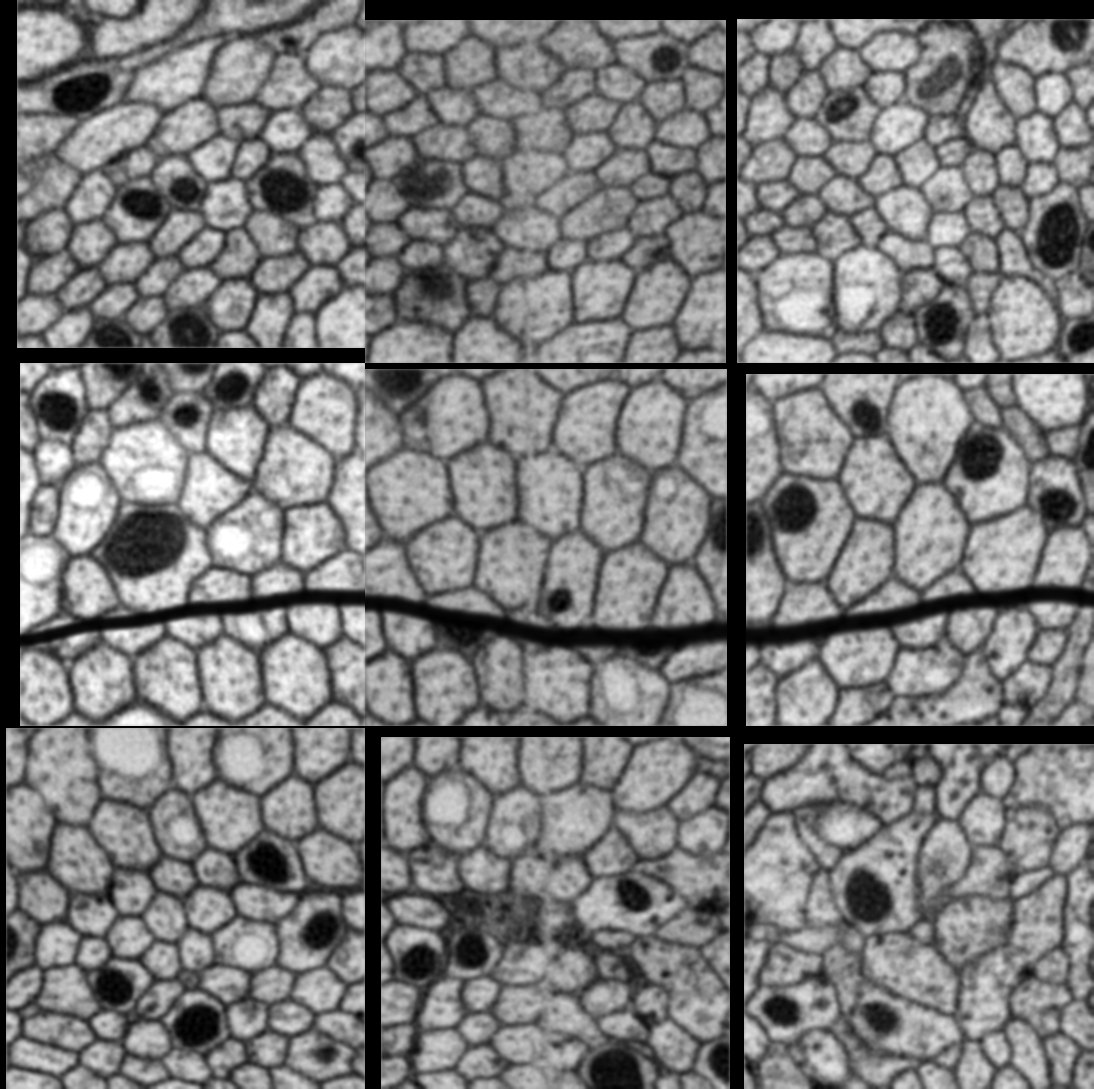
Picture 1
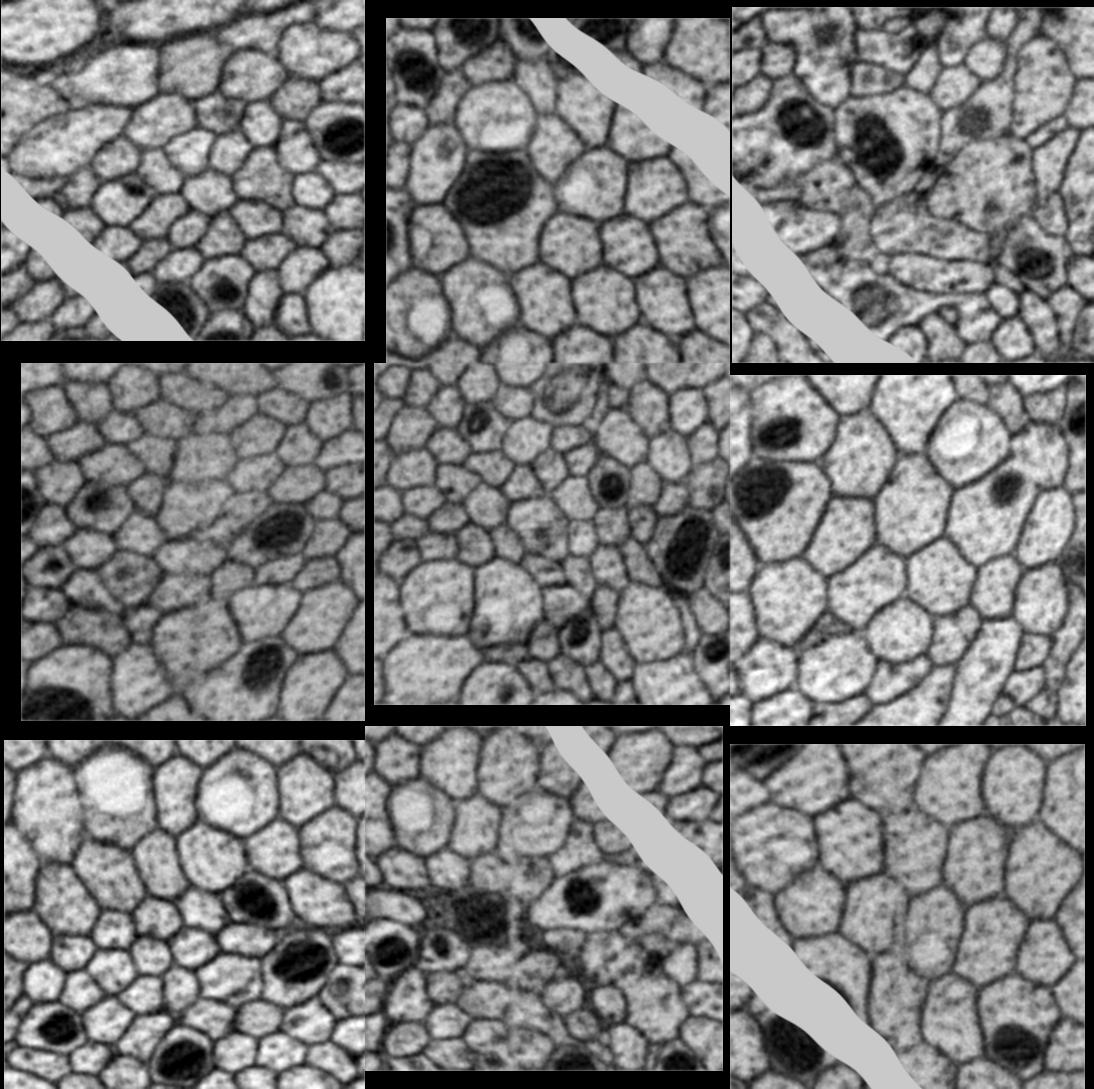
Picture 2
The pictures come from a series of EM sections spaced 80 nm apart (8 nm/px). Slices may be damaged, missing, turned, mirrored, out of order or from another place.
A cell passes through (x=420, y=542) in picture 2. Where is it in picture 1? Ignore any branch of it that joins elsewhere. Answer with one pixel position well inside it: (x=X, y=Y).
(x=790, y=240)

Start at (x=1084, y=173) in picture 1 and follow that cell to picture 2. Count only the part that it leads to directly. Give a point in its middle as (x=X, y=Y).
(x=708, y=482)

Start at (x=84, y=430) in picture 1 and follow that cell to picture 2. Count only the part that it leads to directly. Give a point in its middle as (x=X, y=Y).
(x=441, y=109)

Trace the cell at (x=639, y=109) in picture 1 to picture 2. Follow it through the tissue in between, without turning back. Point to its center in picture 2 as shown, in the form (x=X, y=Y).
(x=300, y=445)

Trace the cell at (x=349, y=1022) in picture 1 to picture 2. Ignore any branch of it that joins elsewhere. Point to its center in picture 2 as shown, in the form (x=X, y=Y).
(x=336, y=1061)

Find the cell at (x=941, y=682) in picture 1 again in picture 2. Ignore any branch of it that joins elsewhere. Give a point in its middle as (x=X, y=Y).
(x=893, y=681)

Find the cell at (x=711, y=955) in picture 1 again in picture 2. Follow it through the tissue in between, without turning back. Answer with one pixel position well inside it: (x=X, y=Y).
(x=681, y=964)

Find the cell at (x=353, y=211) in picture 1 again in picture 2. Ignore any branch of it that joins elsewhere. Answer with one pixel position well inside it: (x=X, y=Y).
(x=347, y=212)

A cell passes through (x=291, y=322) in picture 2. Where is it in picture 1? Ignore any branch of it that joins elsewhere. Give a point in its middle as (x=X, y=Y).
(x=299, y=341)

